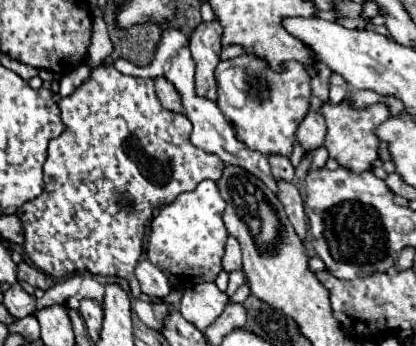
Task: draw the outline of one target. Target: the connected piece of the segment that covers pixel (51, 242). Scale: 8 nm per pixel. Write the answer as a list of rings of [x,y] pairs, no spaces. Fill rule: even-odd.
[[[108,63],[94,67],[90,77],[72,95],[60,99],[58,107],[66,129],[48,145],[44,191],[16,211],[24,229],[22,247],[46,275],[66,277],[88,271],[104,277],[124,277],[130,283],[132,297],[140,297],[134,269],[142,255],[144,231],[154,211],[174,201],[180,193],[192,191],[204,179],[218,181],[224,163],[220,157],[204,153],[190,143],[190,119],[160,105],[152,79],[122,75]]]

